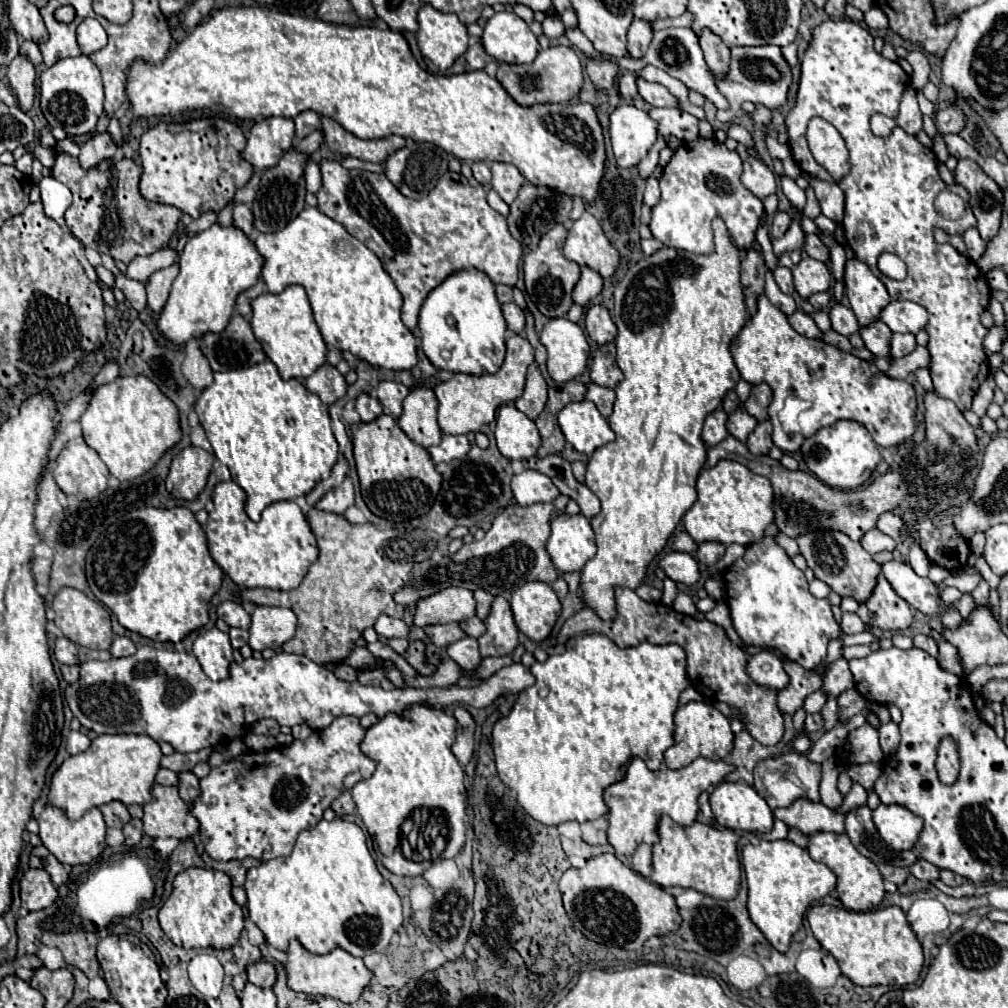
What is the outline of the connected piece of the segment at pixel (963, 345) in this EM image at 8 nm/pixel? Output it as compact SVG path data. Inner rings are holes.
M824 20L820 26L814 28L810 46L802 60L802 76L800 76L800 88L796 96L796 106L786 114L786 132L788 132L788 144L792 150L792 158L798 164L798 168L806 174L812 174L820 180L832 182L832 174L822 168L806 142L806 126L810 118L820 116L826 122L834 124L840 136L844 138L848 152L850 152L850 172L840 180L840 186L846 194L846 216L844 216L844 232L846 242L856 252L856 258L866 262L870 270L884 282L888 294L894 300L912 300L920 306L924 306L930 314L926 332L930 336L928 340L928 352L930 352L930 372L934 378L934 388L940 396L954 400L954 404L966 412L972 410L972 400L980 388L980 384L988 378L990 366L988 356L984 352L984 338L988 334L988 328L982 326L980 316L988 308L990 302L990 286L986 280L986 274L964 254L960 254L952 244L936 244L932 230L936 226L944 228L948 234L964 234L966 228L974 228L976 220L970 210L958 220L944 220L934 210L934 196L940 190L952 190L956 192L966 204L970 200L970 194L966 188L954 184L948 186L942 182L938 174L938 158L932 152L932 148L922 146L914 136L908 136L902 128L894 128L890 136L878 138L870 132L870 116L872 114L884 114L890 118L898 116L898 104L902 100L902 92L910 86L910 76L902 70L898 62L886 60L882 54L874 50L874 38L870 32L852 20ZM884 252L892 252L898 258L902 258L908 266L908 282L892 282L888 276L884 276L876 262Z

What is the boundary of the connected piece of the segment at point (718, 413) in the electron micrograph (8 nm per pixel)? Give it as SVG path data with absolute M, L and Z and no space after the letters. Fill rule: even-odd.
M716 408L704 422L704 430L702 430L702 440L708 444L708 446L714 446L718 442L722 442L728 432L726 432L726 420L728 420L728 414L722 410L722 408Z

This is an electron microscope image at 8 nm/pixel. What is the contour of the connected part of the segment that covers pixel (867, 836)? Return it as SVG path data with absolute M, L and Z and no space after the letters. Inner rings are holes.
M858 806L846 812L846 834L856 846L856 850L876 864L888 862L888 864L908 868L916 860L916 854L912 850L894 852L880 840L878 830L874 828L872 810L868 806Z

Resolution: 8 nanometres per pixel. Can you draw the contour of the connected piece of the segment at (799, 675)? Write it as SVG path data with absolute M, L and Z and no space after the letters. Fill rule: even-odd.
M764 648L770 650L772 654L778 654L786 674L790 676L790 684L778 692L778 708L782 714L794 714L796 710L802 708L806 696L810 696L810 692L814 692L814 688L822 686L822 674L814 672L814 670L806 670L800 664L792 662L790 658L784 658L784 654L778 648Z

